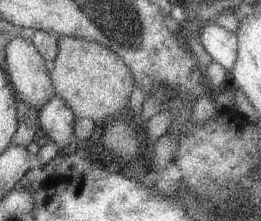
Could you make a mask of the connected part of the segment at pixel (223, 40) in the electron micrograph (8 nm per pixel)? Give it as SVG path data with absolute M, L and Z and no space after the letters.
M215 22L204 24L198 30L198 38L208 56L228 72L236 62L238 42L235 32L219 27Z

